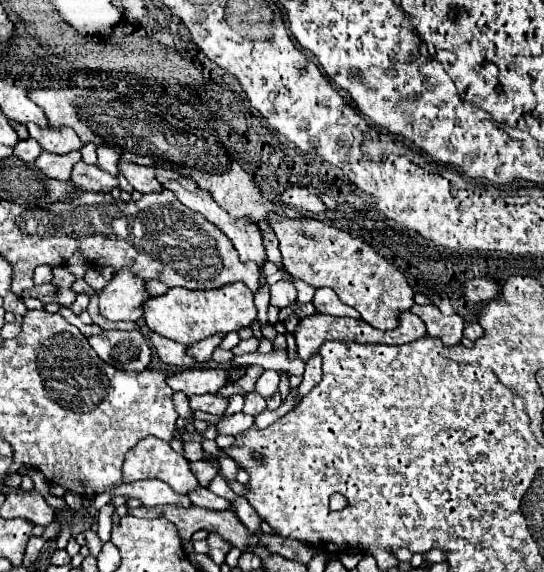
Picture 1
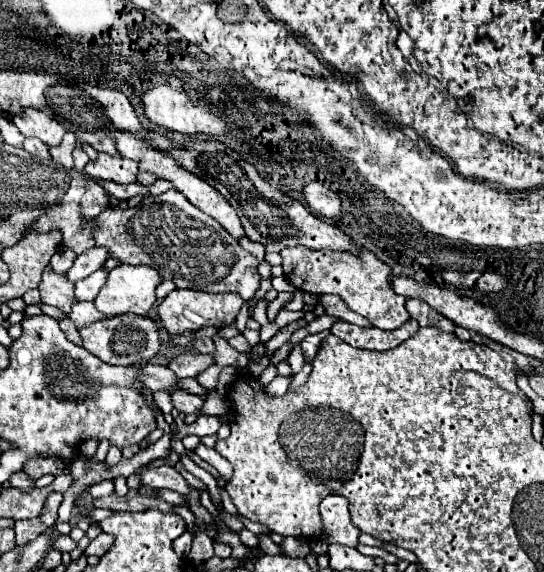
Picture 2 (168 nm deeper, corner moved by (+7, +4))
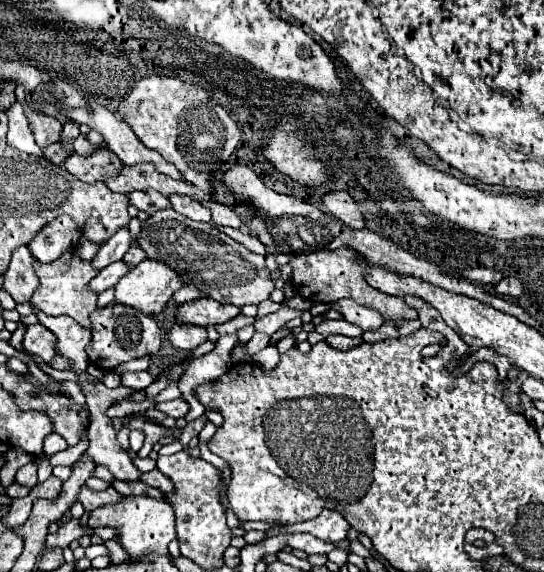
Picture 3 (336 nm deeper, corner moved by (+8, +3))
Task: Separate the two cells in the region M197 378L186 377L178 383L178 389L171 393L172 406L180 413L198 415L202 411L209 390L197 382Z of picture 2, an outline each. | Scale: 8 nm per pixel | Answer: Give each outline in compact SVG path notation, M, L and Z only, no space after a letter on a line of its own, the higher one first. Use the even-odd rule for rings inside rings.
M186 377L185 379L181 379L180 383L178 383L178 389L176 391L188 391L193 395L199 395L205 398L209 394L209 390L205 389L202 385L197 382L197 378Z
M173 391L171 393L172 406L180 413L186 415L198 415L202 411L205 398L199 395L193 395L188 391Z

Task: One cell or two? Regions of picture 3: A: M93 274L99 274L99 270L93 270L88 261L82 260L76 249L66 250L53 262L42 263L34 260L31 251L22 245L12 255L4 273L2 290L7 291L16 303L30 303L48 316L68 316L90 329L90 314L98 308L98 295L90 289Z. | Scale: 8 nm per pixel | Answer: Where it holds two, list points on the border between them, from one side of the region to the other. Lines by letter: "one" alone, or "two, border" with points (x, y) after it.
A: two, border (36, 261), (33, 264), (33, 270), (38, 279), (38, 285), (30, 297), (30, 302)

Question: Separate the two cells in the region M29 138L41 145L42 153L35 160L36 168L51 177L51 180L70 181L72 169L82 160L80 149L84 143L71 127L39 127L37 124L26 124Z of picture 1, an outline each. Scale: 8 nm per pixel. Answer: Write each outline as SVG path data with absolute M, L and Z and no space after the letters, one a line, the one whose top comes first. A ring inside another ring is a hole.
M26 124L29 138L39 142L42 149L49 153L63 155L83 148L84 143L71 127L39 127L37 124Z
M80 150L63 155L42 151L34 163L36 168L43 172L44 176L51 177L51 180L70 181L74 165L81 160Z

